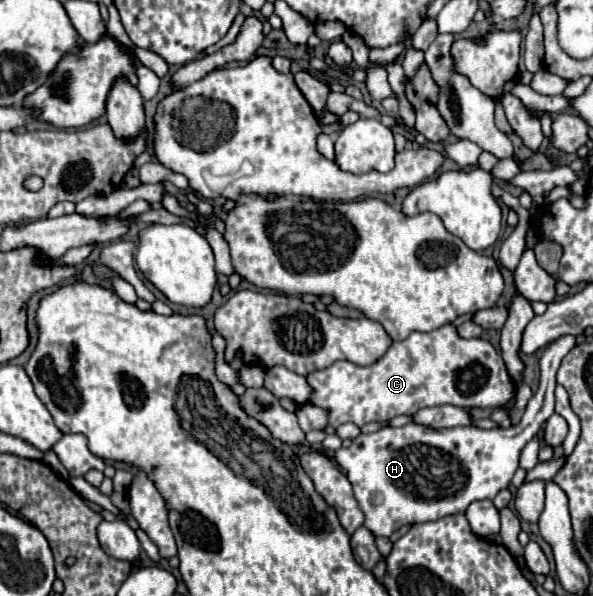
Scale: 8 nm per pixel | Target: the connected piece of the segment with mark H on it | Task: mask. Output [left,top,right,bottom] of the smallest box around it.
[335,336,575,536]

